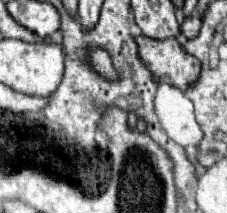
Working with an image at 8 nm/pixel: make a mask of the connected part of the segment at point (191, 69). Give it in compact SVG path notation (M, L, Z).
M135 36L139 58L149 68L157 84L165 82L175 88L187 88L199 78L199 60L183 52L175 38L151 40L147 36Z

